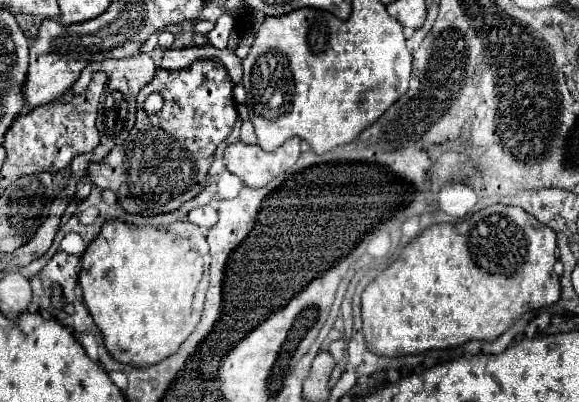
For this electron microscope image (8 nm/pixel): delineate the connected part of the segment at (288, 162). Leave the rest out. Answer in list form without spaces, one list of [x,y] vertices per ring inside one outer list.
[[[292,137],[282,143],[276,151],[268,153],[260,145],[246,145],[242,141],[232,143],[224,151],[226,169],[238,175],[248,187],[264,187],[276,175],[296,163],[300,155],[300,139]]]

